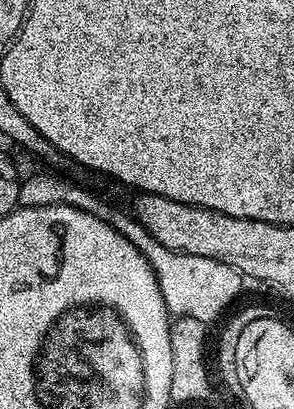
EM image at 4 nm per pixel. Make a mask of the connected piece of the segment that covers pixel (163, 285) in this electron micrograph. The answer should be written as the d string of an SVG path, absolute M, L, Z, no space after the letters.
M35 174L22 179L19 190L19 206L34 208L35 206L49 206L65 204L75 206L84 212L91 213L93 217L106 221L119 234L127 238L133 246L147 258L159 282L159 290L163 294L163 302L167 306L170 317L186 316L195 318L205 325L212 325L213 319L236 298L241 292L243 277L231 266L223 266L223 262L215 262L211 258L188 256L182 252L167 250L155 238L147 234L147 230L138 220L134 220L128 211L120 212L114 204L103 197L79 188L75 184L67 184L51 174Z

